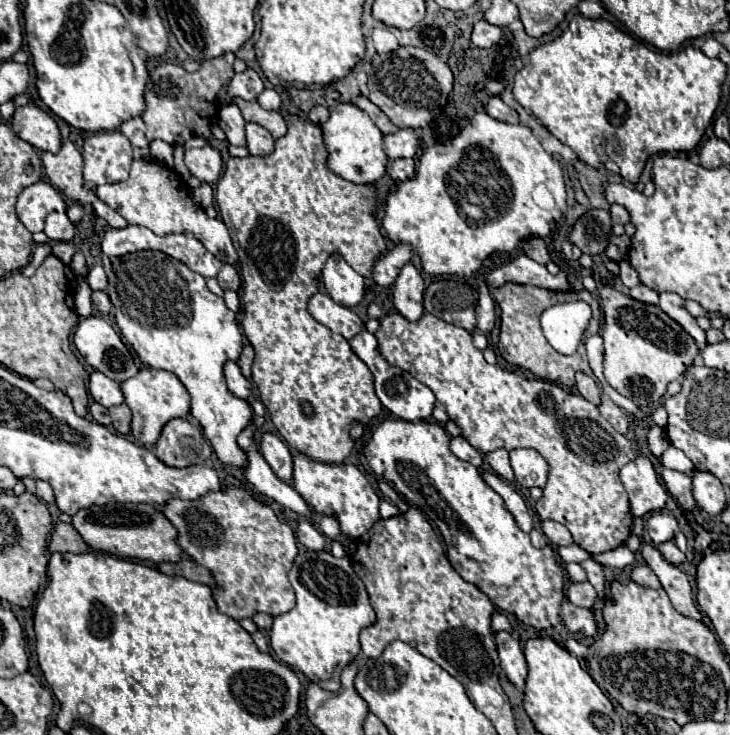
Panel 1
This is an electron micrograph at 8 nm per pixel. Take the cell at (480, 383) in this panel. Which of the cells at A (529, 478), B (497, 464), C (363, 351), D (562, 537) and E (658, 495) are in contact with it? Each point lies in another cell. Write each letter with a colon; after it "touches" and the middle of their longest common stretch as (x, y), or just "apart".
A: touches (541, 455)
B: touches (497, 449)
C: touches (404, 369)
D: touches (562, 524)
E: touches (625, 488)

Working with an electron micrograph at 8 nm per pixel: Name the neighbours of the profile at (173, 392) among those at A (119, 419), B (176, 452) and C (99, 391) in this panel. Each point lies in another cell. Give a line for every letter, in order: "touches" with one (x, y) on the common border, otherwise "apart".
A: touches (131, 417)
B: touches (165, 424)
C: touches (122, 392)

